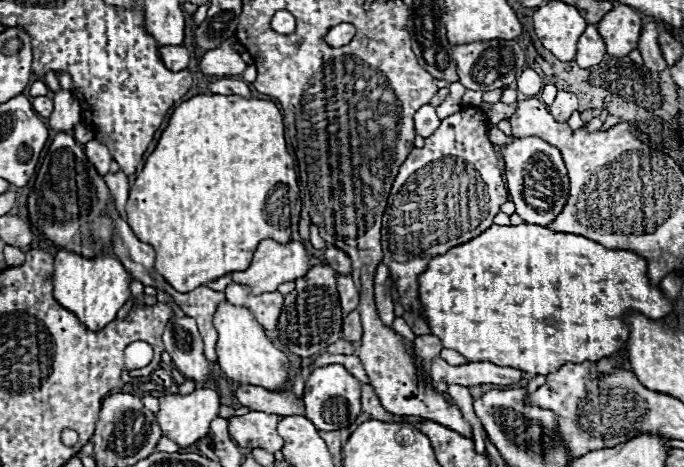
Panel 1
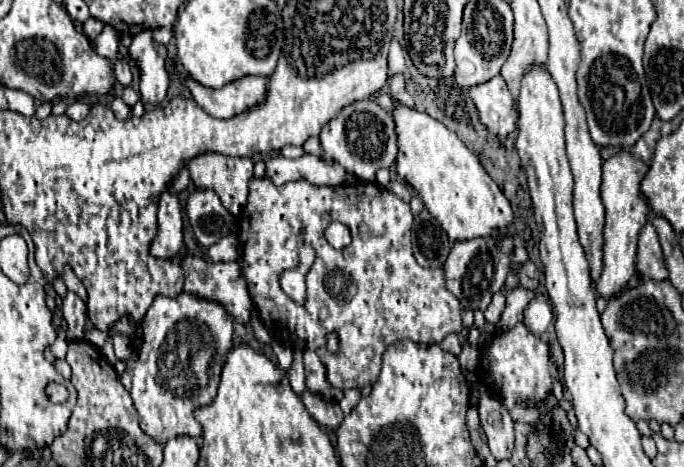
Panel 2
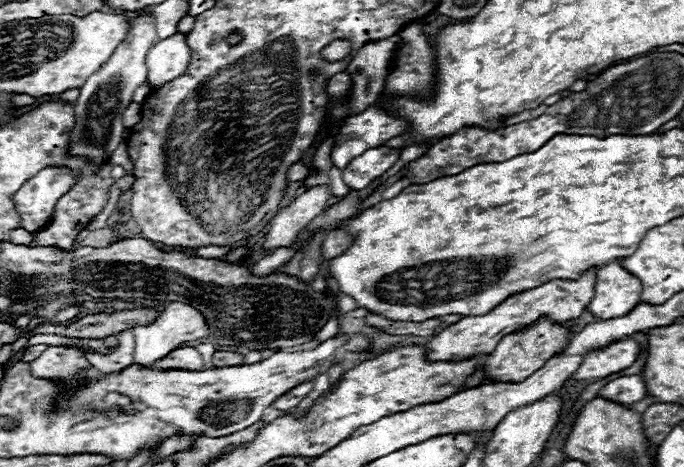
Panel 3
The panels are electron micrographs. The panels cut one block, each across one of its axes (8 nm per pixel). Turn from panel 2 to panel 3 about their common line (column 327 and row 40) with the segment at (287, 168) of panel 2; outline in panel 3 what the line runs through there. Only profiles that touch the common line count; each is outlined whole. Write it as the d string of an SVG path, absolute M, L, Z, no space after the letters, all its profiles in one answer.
M180 32L154 44L146 54L150 88L158 88L160 84L184 74L190 62L190 54L192 50L186 44L186 36Z

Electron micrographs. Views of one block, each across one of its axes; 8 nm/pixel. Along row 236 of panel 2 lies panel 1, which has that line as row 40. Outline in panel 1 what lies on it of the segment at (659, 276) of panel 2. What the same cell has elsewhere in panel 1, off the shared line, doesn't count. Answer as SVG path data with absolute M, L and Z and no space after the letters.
M648 22L648 24L642 26L642 34L640 34L640 40L638 40L638 50L642 52L644 66L650 68L652 72L660 72L668 66L664 62L660 46L658 46L658 24L656 22Z

